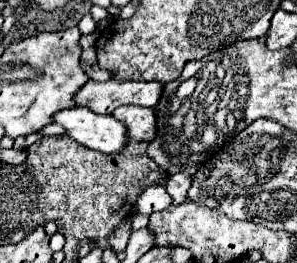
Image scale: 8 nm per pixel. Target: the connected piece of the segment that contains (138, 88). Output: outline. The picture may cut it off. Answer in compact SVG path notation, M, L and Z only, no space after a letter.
M108 79L104 83L88 81L74 101L78 105L88 107L94 113L110 115L116 107L122 105L142 105L156 107L162 97L164 85L158 81L120 81Z

